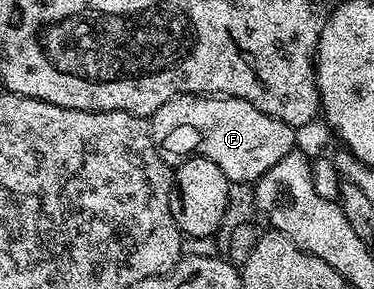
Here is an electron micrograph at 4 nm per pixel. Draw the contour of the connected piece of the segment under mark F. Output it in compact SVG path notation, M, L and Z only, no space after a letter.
M176 96L171 102L163 102L148 122L155 150L159 150L163 162L176 166L193 156L202 156L215 162L233 186L252 185L295 148L295 130L290 124L279 122L251 102L236 100L234 96Z

